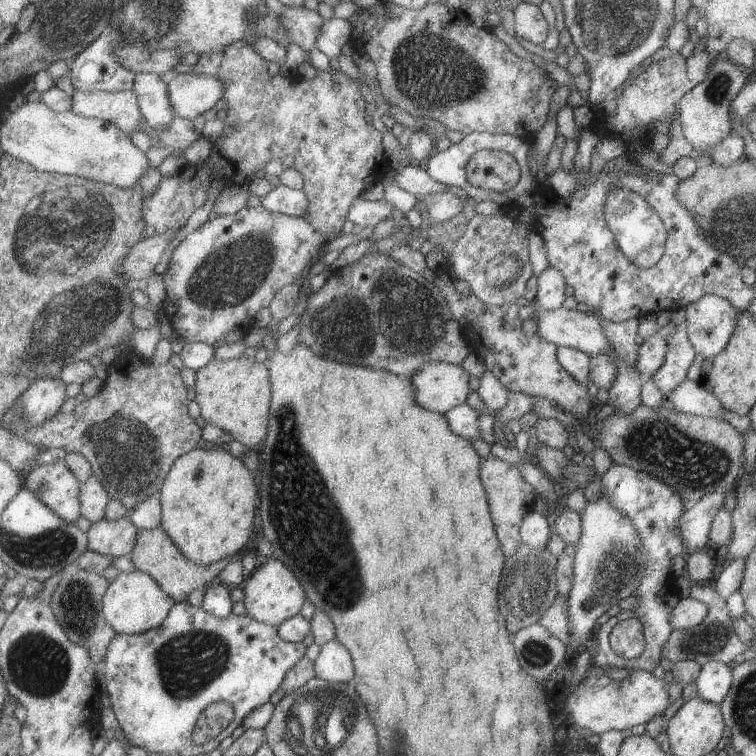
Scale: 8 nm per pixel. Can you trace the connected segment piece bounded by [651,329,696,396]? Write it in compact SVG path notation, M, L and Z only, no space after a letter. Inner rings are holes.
M676 329L666 338L666 358L664 364L653 374L652 380L665 396L672 388L687 378L687 372L696 358L696 350L686 332Z

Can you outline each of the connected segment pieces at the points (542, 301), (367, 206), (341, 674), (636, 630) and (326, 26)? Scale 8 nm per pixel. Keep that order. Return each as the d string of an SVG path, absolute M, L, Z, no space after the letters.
M548 265L537 271L537 277L538 289L534 299L536 304L544 310L560 308L567 297L564 293L567 284L562 272Z
M360 196L352 202L347 220L351 220L354 224L361 224L366 228L368 226L374 227L386 219L392 220L394 210L397 209L384 198L380 201L367 201Z
M330 640L326 646L320 646L319 655L313 663L316 677L323 681L350 682L354 678L350 652L338 640Z
M626 619L614 626L610 633L611 647L618 656L625 659L642 656L645 641L642 622L638 619Z
M332 17L324 19L324 24L320 26L320 36L316 40L316 48L331 58L338 58L342 46L350 41L352 26L348 19Z

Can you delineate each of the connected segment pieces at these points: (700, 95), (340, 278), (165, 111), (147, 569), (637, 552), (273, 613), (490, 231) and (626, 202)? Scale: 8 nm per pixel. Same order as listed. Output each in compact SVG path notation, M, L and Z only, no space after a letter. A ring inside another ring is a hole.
M719 55L708 69L706 78L694 85L694 88L682 96L677 110L682 125L683 134L689 144L692 144L693 155L699 157L708 146L718 144L732 133L730 124L731 100L742 90L747 83L748 72L736 66L725 55Z
M369 248L359 260L336 271L324 285L308 297L308 305L298 322L301 328L298 342L308 346L314 354L322 354L336 362L360 364L386 370L396 376L410 377L428 362L460 365L471 353L471 346L461 330L460 322L452 318L446 297L423 273L400 264L386 252Z
M137 73L132 92L138 98L138 108L151 130L164 130L177 114L170 106L166 79L154 73Z
M162 527L152 530L138 530L136 544L134 544L134 550L130 552L130 556L135 568L155 578L162 590L176 603L182 602L182 600L186 601L188 594L193 590L198 588L206 590L209 583L217 581L218 574L229 563L228 559L219 560L214 564L210 564L210 566L198 566L194 562L190 562L178 550L178 547L172 542L168 534L162 530Z
M603 489L599 495L596 501L586 500L585 509L580 513L582 534L576 546L574 578L568 594L572 640L567 650L572 659L586 649L598 617L611 606L618 605L620 599L628 598L638 590L648 556L630 518L612 506Z
M270 559L264 566L258 568L253 575L244 582L244 606L246 615L251 616L258 622L272 626L278 626L280 622L296 616L302 610L302 604L307 596L304 585L296 578L296 575L281 560Z
M475 213L467 224L464 236L458 242L451 245L447 256L447 263L452 266L454 276L468 282L472 292L478 300L492 306L504 306L515 303L518 298L526 294L526 282L535 273L534 263L530 262L528 252L528 233L531 227L519 222L517 218L498 215L485 216Z
M615 185L608 192L602 212L604 212L608 228L614 233L620 250L636 266L650 268L662 258L668 232L660 213L648 204L646 198L626 187L619 188Z

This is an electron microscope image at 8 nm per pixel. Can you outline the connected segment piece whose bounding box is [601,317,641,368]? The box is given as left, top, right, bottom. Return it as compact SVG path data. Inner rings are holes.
M606 318L602 319L602 330L610 340L618 356L632 368L636 367L639 345L636 344L638 336L638 325L641 319L628 319L621 323L612 322Z

